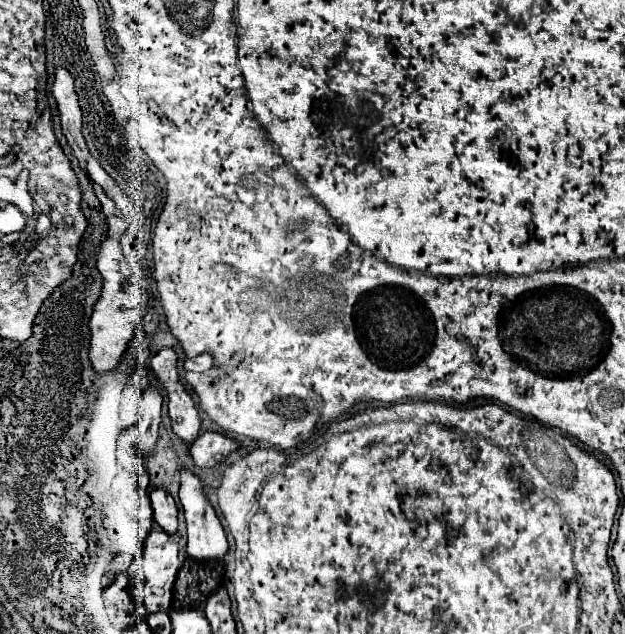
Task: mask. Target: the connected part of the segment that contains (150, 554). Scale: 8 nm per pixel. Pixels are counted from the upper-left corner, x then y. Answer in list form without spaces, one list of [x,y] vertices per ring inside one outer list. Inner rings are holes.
[[[154,525],[146,537],[140,561],[142,565],[138,573],[144,581],[144,605],[148,613],[166,611],[172,601],[176,573],[180,569],[178,543],[172,535],[162,533],[162,529]]]

